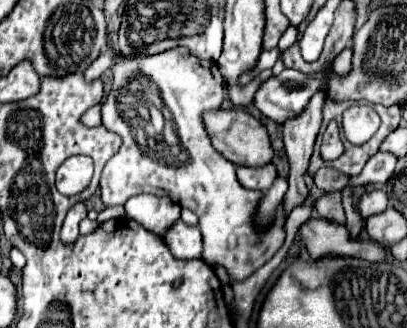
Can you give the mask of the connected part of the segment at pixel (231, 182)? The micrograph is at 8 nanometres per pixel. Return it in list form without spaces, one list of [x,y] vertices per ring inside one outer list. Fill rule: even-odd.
[[[107,38],[107,48],[91,62],[91,66],[85,70],[85,74],[101,74],[105,70],[113,72],[113,86],[111,86],[111,92],[109,92],[103,108],[101,108],[101,116],[103,116],[103,124],[123,138],[123,144],[121,144],[119,152],[103,168],[103,174],[101,174],[101,200],[103,200],[103,204],[105,206],[125,204],[127,198],[131,198],[135,194],[141,194],[141,192],[173,198],[177,204],[181,204],[183,208],[193,210],[199,216],[199,230],[203,234],[203,256],[201,258],[207,264],[225,266],[227,272],[229,272],[231,282],[233,280],[245,280],[249,274],[253,274],[257,268],[261,268],[267,260],[271,260],[271,256],[283,246],[287,210],[285,210],[285,206],[281,202],[277,206],[277,210],[275,210],[273,222],[267,228],[257,228],[253,224],[253,216],[257,214],[257,206],[259,206],[263,194],[257,192],[257,190],[243,188],[239,184],[237,176],[235,176],[235,166],[229,164],[211,144],[211,138],[209,138],[209,134],[205,130],[205,124],[203,124],[203,114],[211,112],[211,110],[219,110],[221,102],[223,102],[223,76],[221,76],[217,64],[215,62],[201,62],[197,56],[193,56],[183,46],[177,46],[175,50],[165,50],[161,54],[129,60],[123,54],[115,54],[115,50],[111,46],[111,38]],[[135,74],[147,76],[151,82],[155,82],[159,86],[161,92],[173,92],[173,104],[165,102],[165,106],[169,108],[169,112],[173,116],[173,122],[175,122],[177,144],[169,144],[161,136],[151,138],[151,136],[147,136],[145,126],[141,126],[139,120],[123,120],[119,116],[115,98],[119,94],[119,88],[123,88],[127,84],[127,80],[133,78]]]

